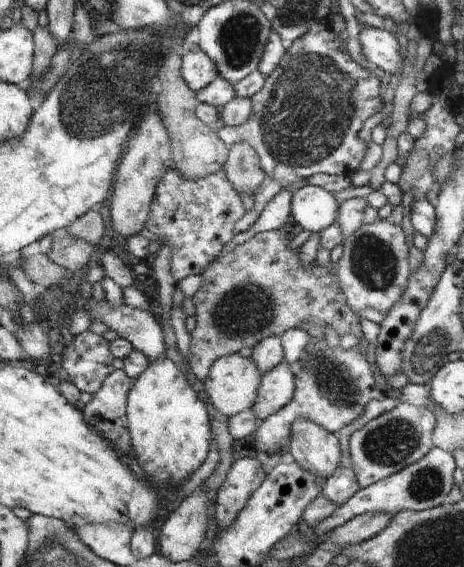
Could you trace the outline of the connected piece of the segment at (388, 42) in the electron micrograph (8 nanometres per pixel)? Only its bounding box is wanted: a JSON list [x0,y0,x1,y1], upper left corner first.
[358,27,402,75]

